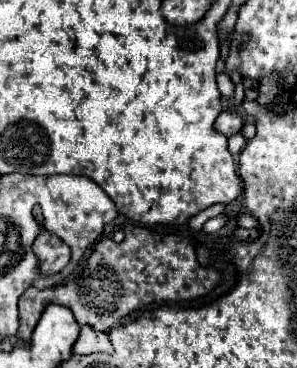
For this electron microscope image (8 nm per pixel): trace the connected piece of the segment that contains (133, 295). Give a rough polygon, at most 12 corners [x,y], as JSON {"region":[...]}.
{"region":[[134,226],[100,238],[76,280],[28,288],[18,336],[70,302],[108,332],[154,302],[212,292],[194,242]]}

